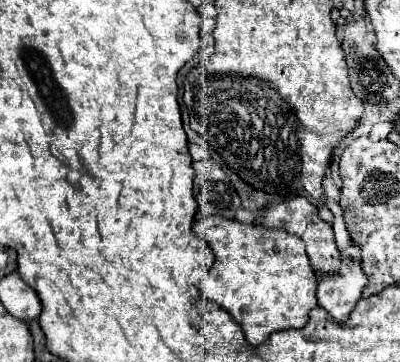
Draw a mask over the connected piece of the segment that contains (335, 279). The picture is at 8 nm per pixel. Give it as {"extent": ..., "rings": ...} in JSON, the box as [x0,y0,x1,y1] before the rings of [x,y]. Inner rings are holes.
{"extent":[317,243,367,321],"rings":[[[351,243],[341,251],[341,269],[335,275],[317,277],[317,301],[335,321],[347,321],[353,305],[359,301],[367,277],[361,271],[361,249]]]}

